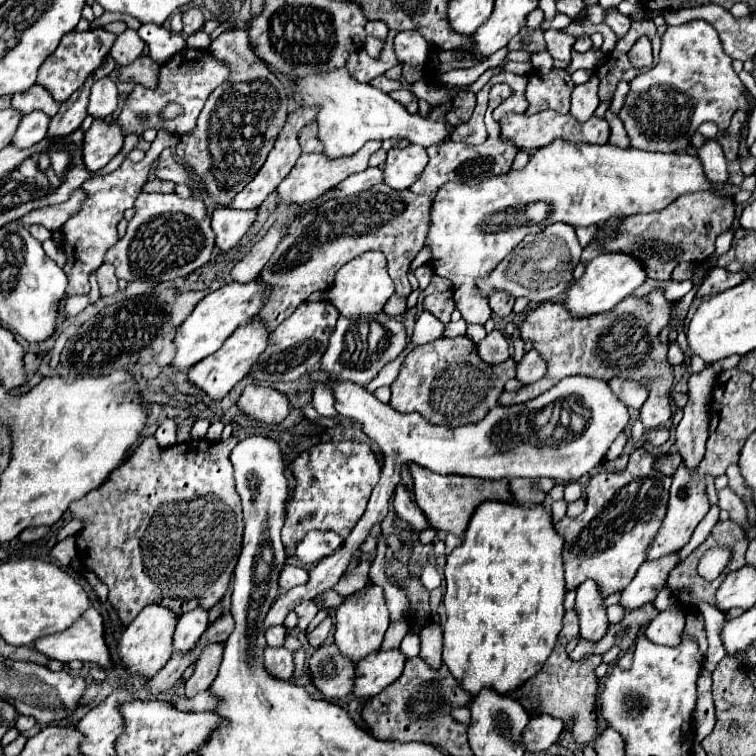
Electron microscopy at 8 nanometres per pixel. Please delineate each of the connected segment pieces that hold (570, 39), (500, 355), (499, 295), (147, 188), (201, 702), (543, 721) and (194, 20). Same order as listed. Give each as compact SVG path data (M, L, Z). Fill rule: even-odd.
M546 30L546 32L544 32L544 40L546 40L548 52L550 52L556 60L566 60L566 62L570 62L572 44L576 42L574 36L564 34L562 30Z
M490 332L482 342L477 344L477 352L484 362L500 364L508 360L508 340L502 332Z
M496 292L496 294L492 294L492 298L490 298L490 308L492 308L492 312L498 314L498 316L502 316L502 318L512 312L512 306L514 306L514 298L512 298L510 294L506 294L506 292Z
M156 178L156 180L148 180L148 182L144 182L142 192L174 192L174 184Z
M200 692L196 694L194 698L180 698L174 702L176 710L182 710L182 712L202 712L202 710L214 710L216 706L216 698L206 692Z
M548 714L532 716L530 724L524 730L524 746L534 754L546 752L552 744L556 744L562 730L564 722L560 722L558 718L552 718Z
M190 8L184 12L184 36L192 36L194 32L198 32L204 26L204 14L198 8Z

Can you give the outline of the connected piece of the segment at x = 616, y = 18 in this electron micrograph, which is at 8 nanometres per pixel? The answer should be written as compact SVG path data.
M610 10L604 22L614 30L616 38L622 38L630 30L630 18L624 16L624 14L620 14L618 10Z

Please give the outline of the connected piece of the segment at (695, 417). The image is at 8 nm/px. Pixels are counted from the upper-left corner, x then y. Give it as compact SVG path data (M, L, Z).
M706 366L700 374L692 374L688 380L688 404L682 408L684 416L676 426L676 450L682 456L682 464L688 470L696 470L708 440L710 398L716 384L716 372Z

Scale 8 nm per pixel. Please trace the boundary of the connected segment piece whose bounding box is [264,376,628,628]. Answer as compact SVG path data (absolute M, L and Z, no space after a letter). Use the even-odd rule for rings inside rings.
M568 376L568 378L564 378L560 384L556 384L552 390L548 390L548 392L544 392L544 394L540 394L538 398L534 398L534 400L530 400L530 402L524 402L524 404L516 404L516 406L496 406L496 408L492 408L490 412L488 412L488 416L484 418L484 420L480 420L480 422L476 422L476 424L468 424L468 426L458 426L458 428L452 428L452 426L446 426L446 424L430 424L428 420L424 420L418 412L412 412L412 414L402 414L402 412L396 412L390 404L382 404L372 392L368 392L364 386L358 386L358 384L354 384L354 382L336 382L334 386L332 386L332 392L334 392L334 406L336 406L336 410L338 410L338 414L342 414L344 418L350 418L350 420L354 420L354 422L358 422L360 426L362 426L362 430L364 430L364 434L372 440L372 442L376 442L380 448L382 448L382 452L384 452L384 466L382 466L382 478L380 478L380 482L376 484L376 488L374 488L374 492L372 492L372 496L370 496L370 502L368 502L368 508L366 508L366 512L364 512L364 516L360 518L360 522L354 526L354 530L350 532L350 536L346 538L346 542L344 542L344 546L340 548L340 550L336 550L332 556L328 556L328 558L324 558L318 566L314 566L308 574L310 574L310 578L308 578L308 582L304 584L304 586L296 586L296 588L292 588L292 590L288 590L288 592L284 592L284 594L280 594L278 596L278 600L274 602L274 606L270 608L270 612L268 612L268 616L266 616L266 620L264 620L264 628L268 628L268 626L274 626L274 624L282 624L284 622L284 618L286 618L286 614L288 612L292 612L294 610L294 606L296 604L300 604L302 600L314 600L316 596L320 596L324 590L330 590L338 580L340 580L340 576L346 572L346 568L348 568L348 564L350 564L350 556L358 550L358 546L360 546L360 542L364 542L366 540L366 536L368 536L368 532L370 532L370 528L374 526L374 524L380 524L382 522L382 518L386 516L386 512L388 512L388 502L390 502L390 498L392 498L392 488L396 488L396 482L400 482L400 470L402 470L402 466L406 466L406 464L418 464L418 466L422 466L422 468L428 468L428 470L432 470L432 472L436 472L436 474L460 474L460 476L474 476L474 478L488 478L488 480L500 480L500 478L552 478L552 480L558 480L558 482L572 482L572 480L578 480L578 478L582 478L584 474L588 474L594 466L598 466L602 460L604 460L604 454L606 454L606 450L610 448L610 444L614 442L614 438L622 432L622 430L626 430L626 426L628 426L628 408L612 394L612 390L608 390L608 384L604 382L604 380L596 380L596 378L588 378L588 376ZM548 404L554 404L554 412L552 412L552 416L550 416L550 420L546 420L544 424L536 424L536 416L548 406ZM562 412L570 412L570 420L568 420L568 426L564 428L562 426L562 422L560 422L560 414ZM556 426L558 426L558 432L560 434L574 434L574 438L570 438L570 440L566 440L566 438L554 438L554 434L556 434Z

